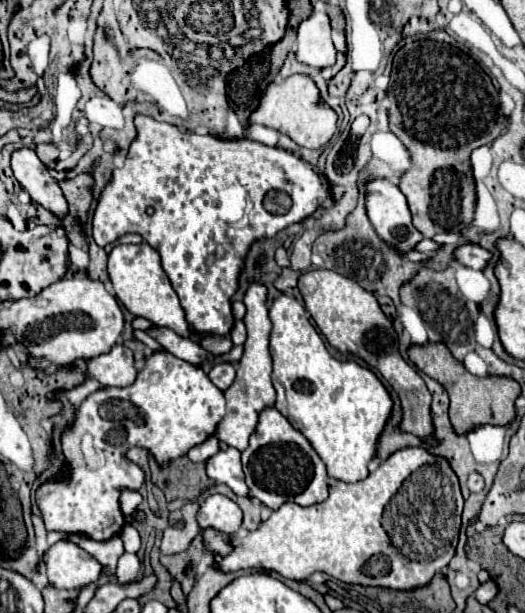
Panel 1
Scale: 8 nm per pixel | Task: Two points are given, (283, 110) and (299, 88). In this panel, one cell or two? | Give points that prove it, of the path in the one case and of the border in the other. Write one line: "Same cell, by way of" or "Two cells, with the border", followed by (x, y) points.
Same cell, by way of (290, 98)

